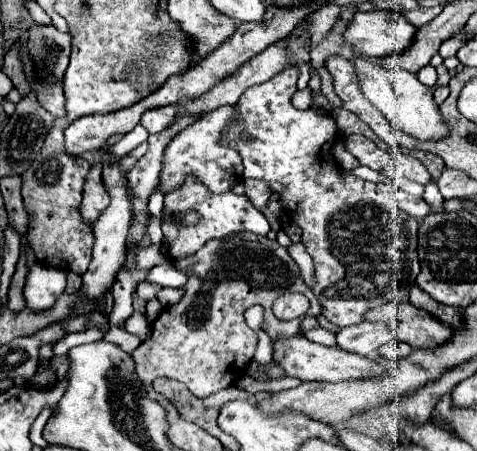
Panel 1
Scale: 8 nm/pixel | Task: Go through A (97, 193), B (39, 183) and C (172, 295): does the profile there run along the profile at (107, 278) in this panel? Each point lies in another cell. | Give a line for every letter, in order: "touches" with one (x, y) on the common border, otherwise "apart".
A: touches (104, 188)
B: touches (92, 250)
C: apart

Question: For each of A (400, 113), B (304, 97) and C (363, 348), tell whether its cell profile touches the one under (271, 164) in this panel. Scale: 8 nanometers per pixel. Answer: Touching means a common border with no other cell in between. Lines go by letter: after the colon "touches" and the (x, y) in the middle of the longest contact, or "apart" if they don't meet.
A: apart
B: touches (295, 106)
C: touches (352, 324)

